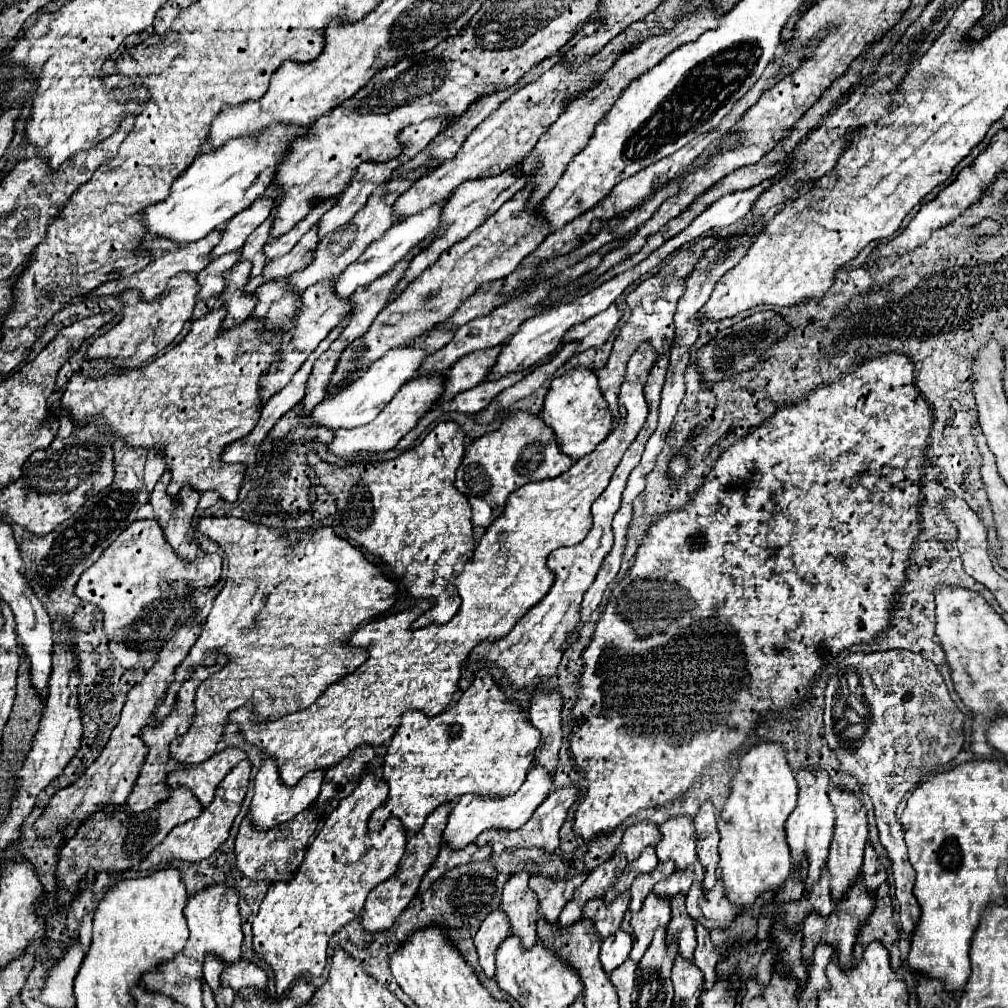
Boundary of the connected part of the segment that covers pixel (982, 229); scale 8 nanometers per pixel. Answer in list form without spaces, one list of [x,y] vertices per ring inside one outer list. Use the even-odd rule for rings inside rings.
[[[982,220],[978,226],[974,226],[974,234],[976,236],[990,236],[990,234],[998,234],[998,224],[994,220]]]

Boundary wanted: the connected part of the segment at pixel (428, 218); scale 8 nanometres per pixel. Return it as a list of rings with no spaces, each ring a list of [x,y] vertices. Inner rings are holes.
[[[438,202],[438,204],[434,204],[434,206],[426,208],[426,210],[422,210],[420,214],[414,214],[414,216],[410,216],[410,218],[406,218],[406,220],[394,224],[378,242],[372,242],[372,244],[364,250],[364,254],[362,254],[352,266],[348,266],[346,272],[338,278],[338,284],[336,284],[338,296],[350,296],[358,286],[364,286],[364,284],[372,282],[374,278],[378,278],[378,276],[390,272],[396,262],[400,262],[418,242],[422,242],[428,234],[432,234],[432,232],[438,228],[442,208],[444,208],[444,202]]]

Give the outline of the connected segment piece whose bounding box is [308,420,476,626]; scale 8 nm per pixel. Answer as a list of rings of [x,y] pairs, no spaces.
[[[452,420],[440,422],[432,432],[426,434],[426,438],[418,446],[402,452],[394,460],[384,462],[358,460],[352,462],[350,466],[336,466],[324,462],[316,452],[308,452],[308,460],[314,462],[312,466],[322,486],[326,486],[336,496],[340,522],[348,538],[354,540],[358,546],[364,546],[372,556],[390,566],[394,574],[400,574],[402,584],[416,600],[434,602],[428,614],[420,618],[420,626],[446,624],[452,620],[452,616],[460,608],[460,594],[454,586],[456,580],[454,574],[460,574],[464,570],[466,562],[474,556],[476,548],[470,520],[472,518],[470,504],[466,496],[462,496],[454,486],[454,474],[462,462],[462,454],[464,454],[464,432]]]

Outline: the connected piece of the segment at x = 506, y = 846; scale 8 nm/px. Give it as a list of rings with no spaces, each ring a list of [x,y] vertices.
[[[574,784],[556,788],[548,794],[546,802],[542,802],[542,806],[538,806],[538,810],[534,812],[534,818],[530,818],[530,822],[526,822],[526,826],[520,826],[518,830],[484,830],[482,836],[476,840],[476,844],[478,846],[492,844],[492,848],[494,848],[492,854],[500,854],[504,850],[514,850],[514,848],[532,848],[532,846],[544,848],[546,852],[554,852],[560,844],[558,832],[566,820],[570,806],[576,802],[576,798],[578,798],[578,788]]]

